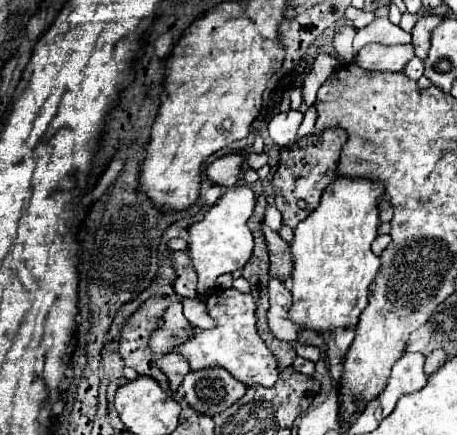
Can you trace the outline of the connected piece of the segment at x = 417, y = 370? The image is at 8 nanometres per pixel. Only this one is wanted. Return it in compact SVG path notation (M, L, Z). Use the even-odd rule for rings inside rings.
M405 353L393 365L389 383L387 383L385 391L379 395L383 417L387 417L395 409L395 403L403 395L415 393L427 383L427 375L423 373L423 361L425 361L425 357L421 353Z

